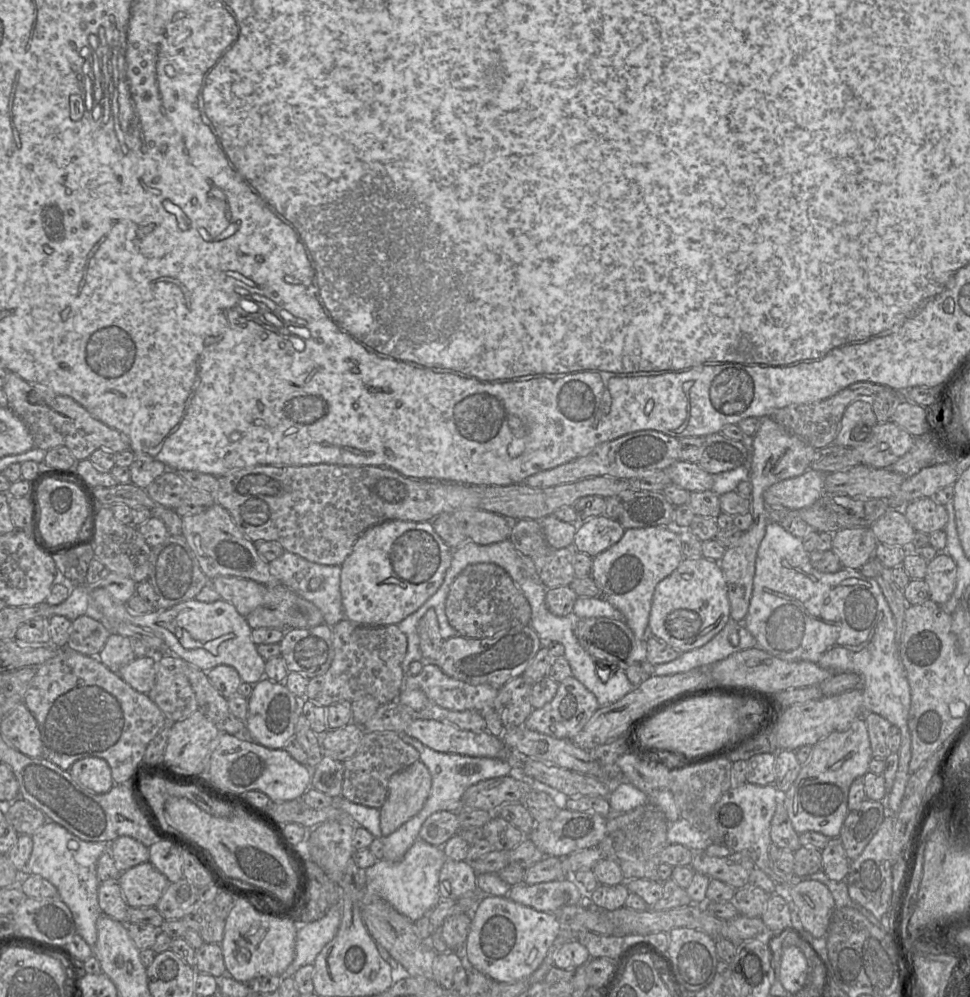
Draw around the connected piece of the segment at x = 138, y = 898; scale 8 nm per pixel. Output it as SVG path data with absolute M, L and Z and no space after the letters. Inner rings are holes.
M150 861L123 871L118 879L129 907L155 907L169 881Z

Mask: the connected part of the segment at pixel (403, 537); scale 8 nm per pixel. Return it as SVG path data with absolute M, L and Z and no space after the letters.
M389 520L368 528L341 564L340 592L345 618L365 626L398 624L419 609L442 585L453 549L435 532L430 521Z

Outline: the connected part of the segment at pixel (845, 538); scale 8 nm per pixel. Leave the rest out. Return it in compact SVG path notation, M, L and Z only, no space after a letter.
M870 527L841 529L833 534L831 551L839 558L842 567L860 569L875 556L878 540Z

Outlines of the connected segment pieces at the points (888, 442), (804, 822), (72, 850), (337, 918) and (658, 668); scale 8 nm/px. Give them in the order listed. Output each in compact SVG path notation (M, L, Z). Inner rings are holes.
M893 421L877 423L868 439L858 447L847 447L856 449L859 455L860 464L865 464L874 468L890 468L899 458L905 455L913 446L914 437L905 429L895 424Z
M857 718L845 731L832 732L813 746L812 755L785 793L785 808L798 834L819 832L828 838L839 838L848 815L848 797L852 782L869 771L873 759L870 738L864 718Z
M49 820L34 831L32 839L31 855L19 872L23 876L40 875L57 888L59 898L72 912L76 933L93 947L97 941L96 922L102 913L98 902L101 882L97 876L97 861L106 850L110 850L112 842L82 840L60 824Z
M342 898L319 920L298 924L295 945L295 958L281 978L293 977L303 966L314 964L322 949L331 942L341 925Z
M730 618L725 627L705 645L681 653L673 661L655 665L654 675L667 676L687 672L698 667L710 667L736 652L752 647L756 647L753 635L742 622L736 622ZM733 631L737 631L739 634L740 641L737 646L733 646L729 642L729 635Z

